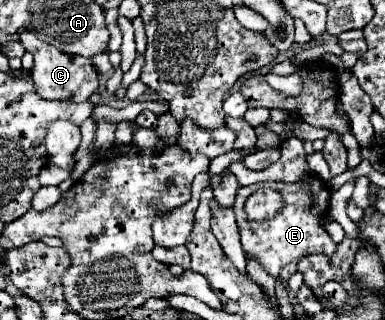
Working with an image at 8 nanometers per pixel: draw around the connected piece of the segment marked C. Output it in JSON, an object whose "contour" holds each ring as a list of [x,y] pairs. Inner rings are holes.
{"contour":[[[20,30],[20,42],[34,56],[34,68],[30,70],[34,78],[36,92],[46,100],[62,100],[62,102],[86,102],[98,90],[98,72],[92,66],[90,58],[76,54],[62,54],[54,46],[36,38],[36,34],[28,30]]]}

